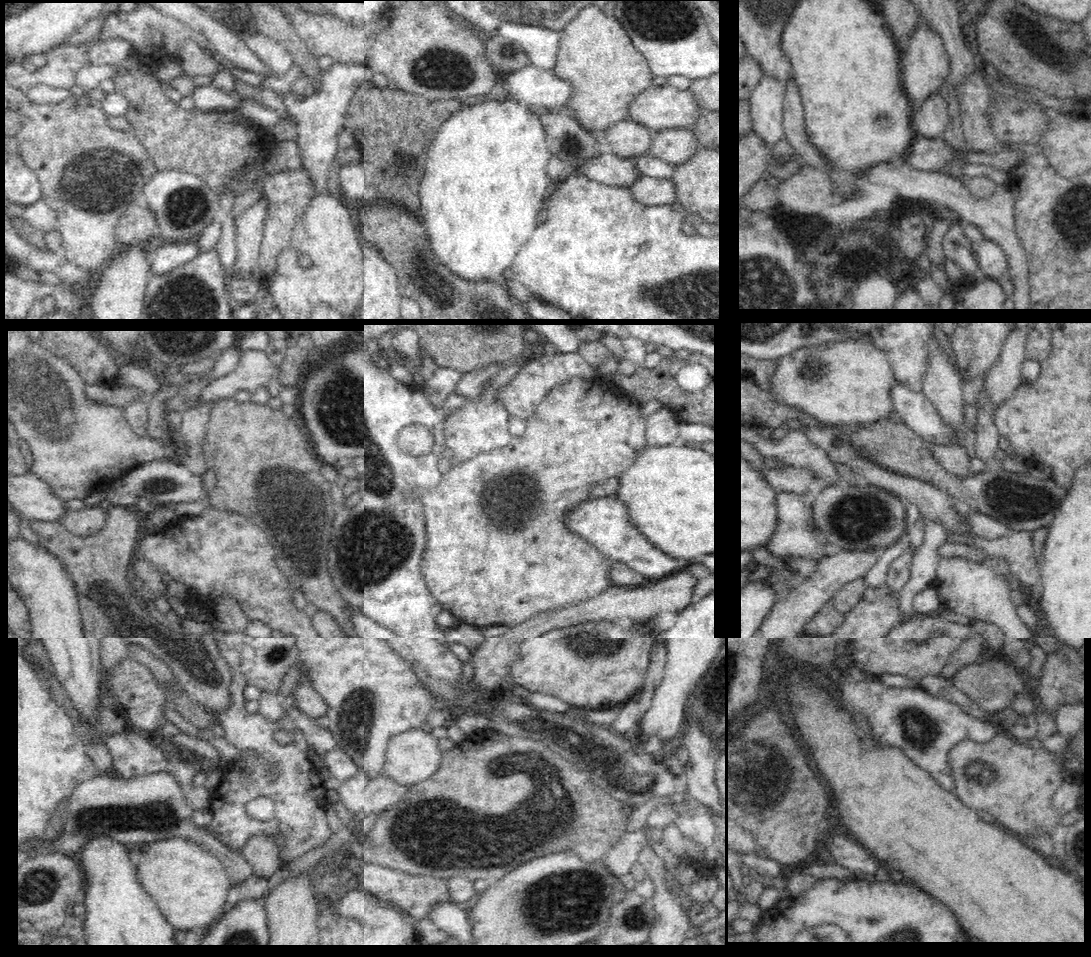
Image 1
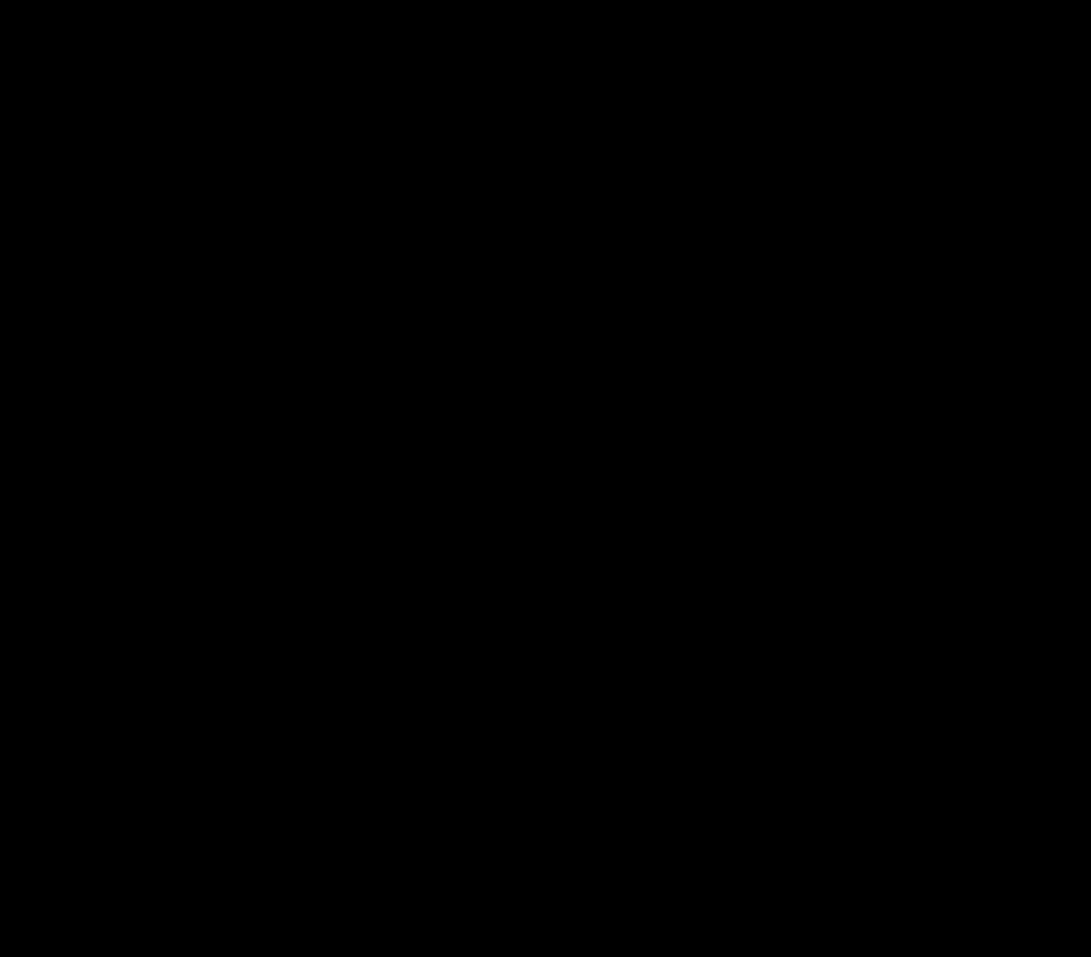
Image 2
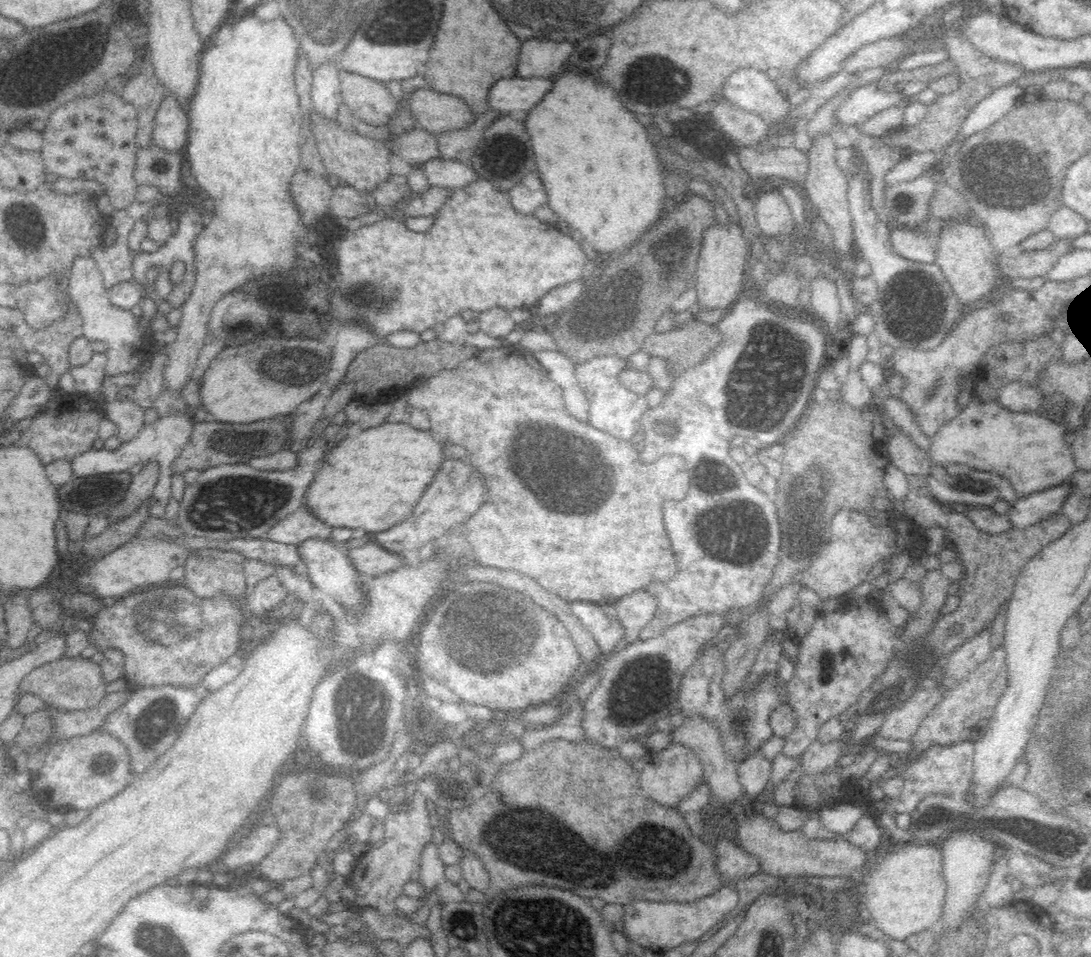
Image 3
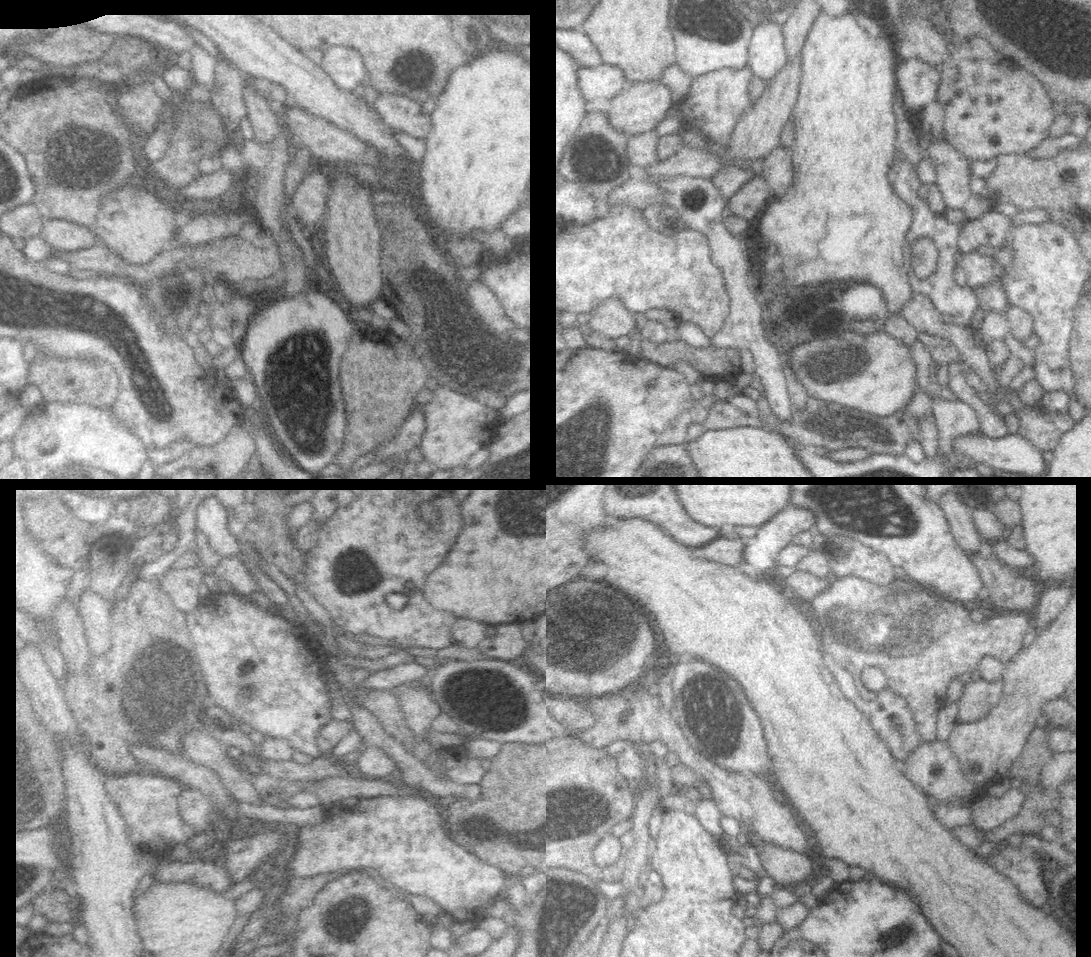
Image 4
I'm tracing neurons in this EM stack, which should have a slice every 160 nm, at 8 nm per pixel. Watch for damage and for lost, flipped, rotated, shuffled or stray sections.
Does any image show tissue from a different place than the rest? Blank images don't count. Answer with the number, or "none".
none

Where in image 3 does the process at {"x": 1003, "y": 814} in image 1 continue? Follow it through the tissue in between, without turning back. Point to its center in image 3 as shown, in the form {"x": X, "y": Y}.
{"x": 81, "y": 774}

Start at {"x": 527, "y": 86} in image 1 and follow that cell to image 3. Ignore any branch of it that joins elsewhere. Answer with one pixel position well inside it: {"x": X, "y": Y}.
{"x": 515, "y": 97}

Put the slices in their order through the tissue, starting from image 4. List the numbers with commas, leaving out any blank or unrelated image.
4, 3, 1

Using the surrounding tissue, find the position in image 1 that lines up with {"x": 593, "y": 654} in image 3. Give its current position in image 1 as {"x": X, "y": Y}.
{"x": 491, "y": 653}

